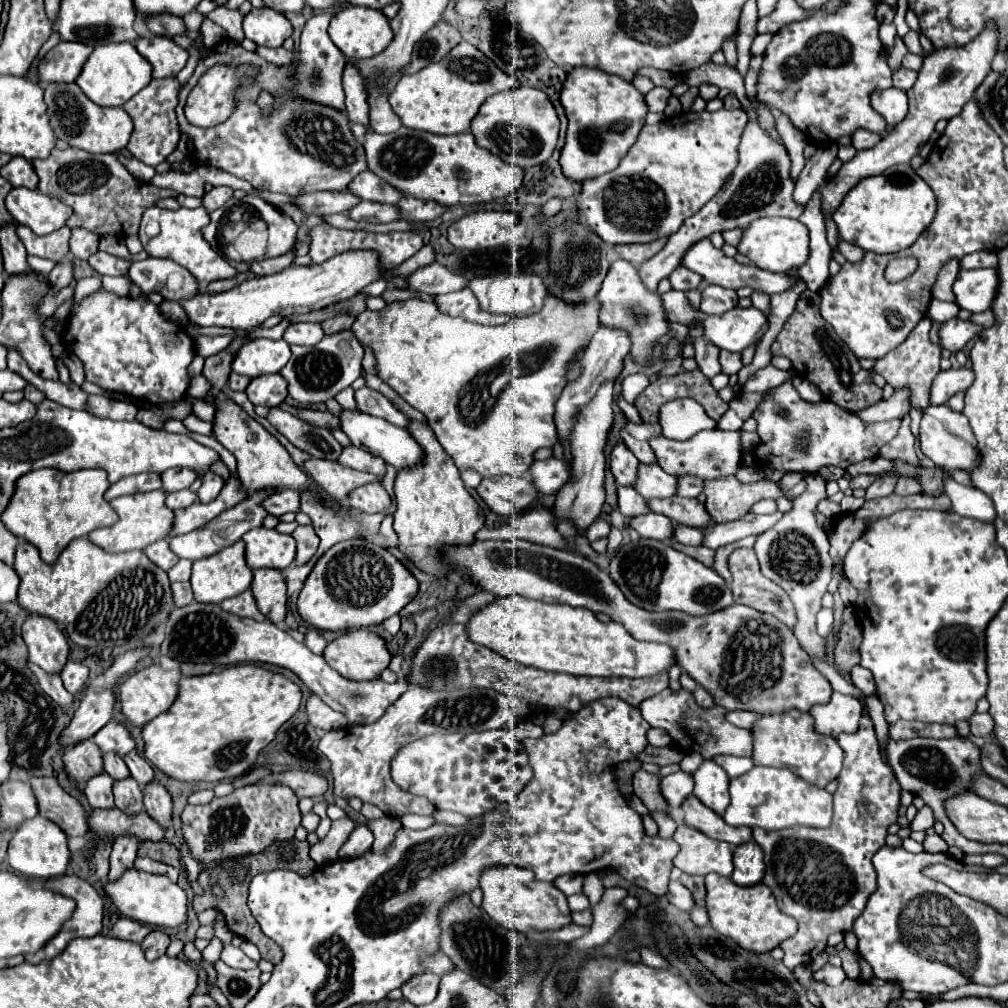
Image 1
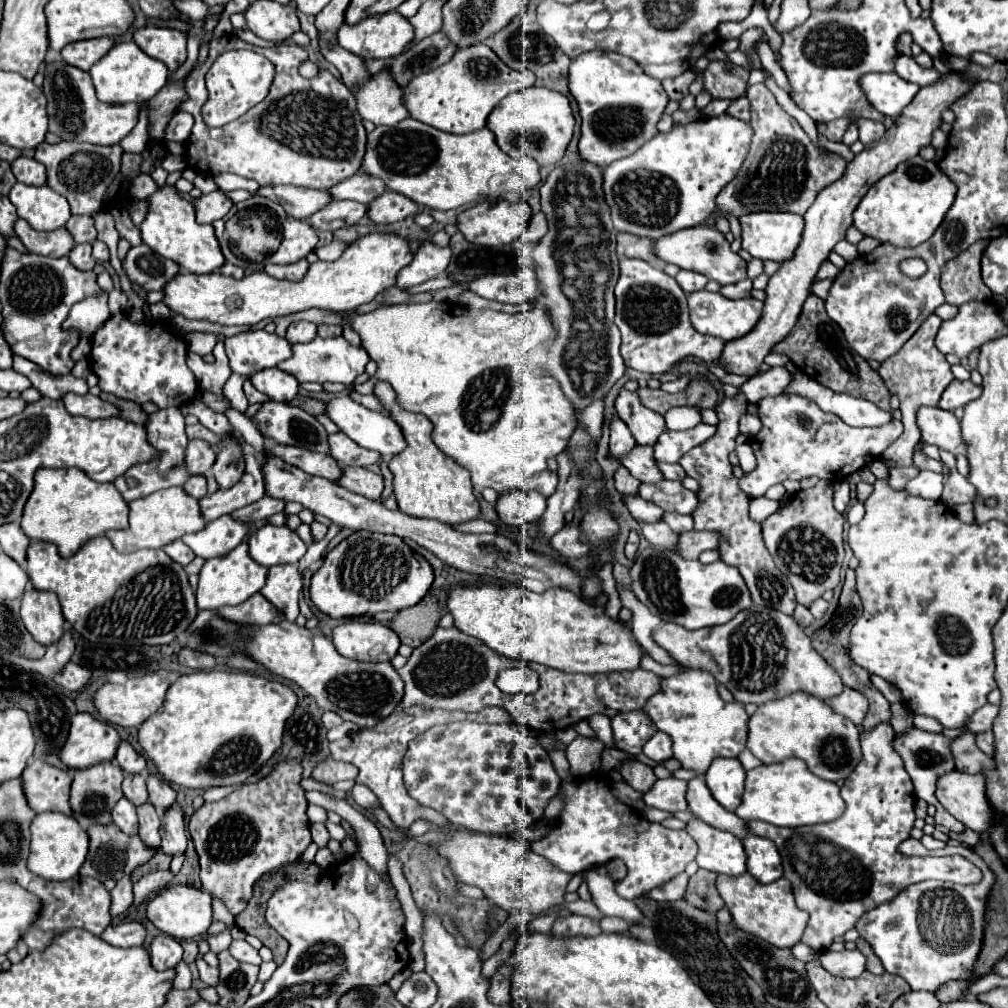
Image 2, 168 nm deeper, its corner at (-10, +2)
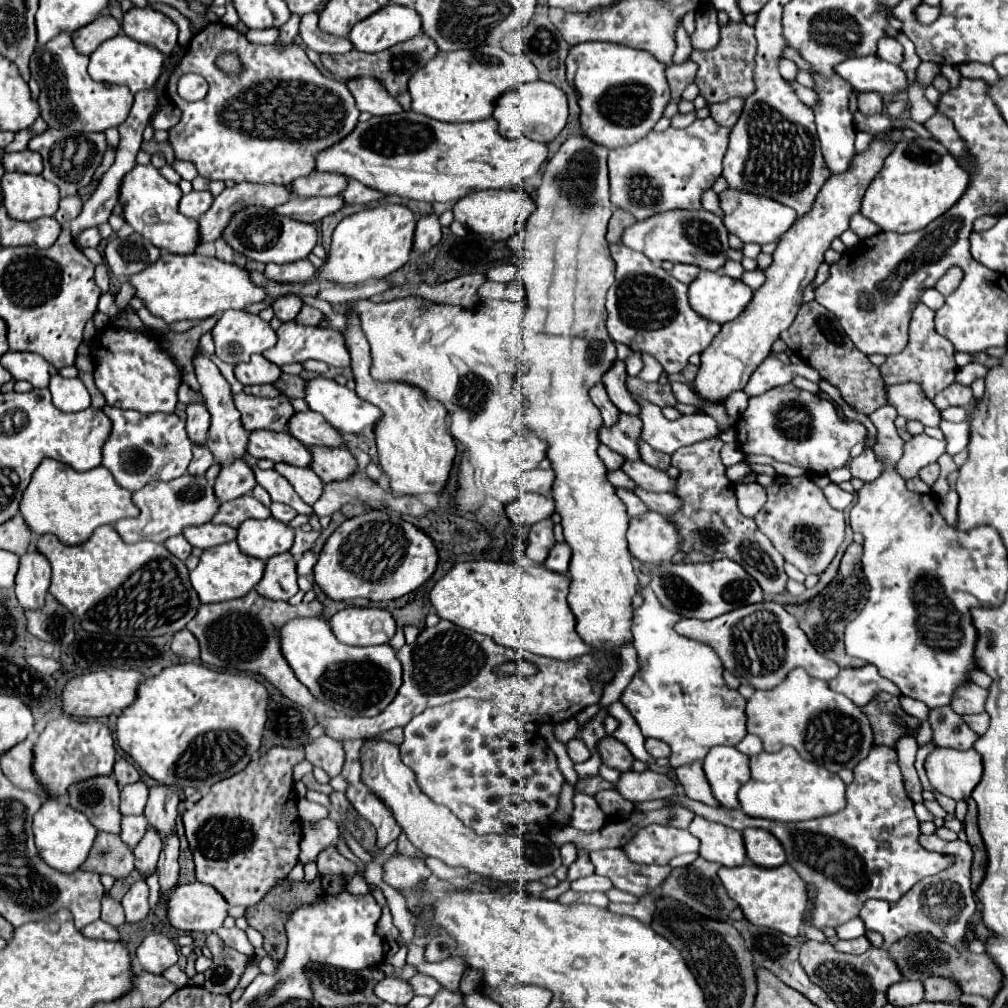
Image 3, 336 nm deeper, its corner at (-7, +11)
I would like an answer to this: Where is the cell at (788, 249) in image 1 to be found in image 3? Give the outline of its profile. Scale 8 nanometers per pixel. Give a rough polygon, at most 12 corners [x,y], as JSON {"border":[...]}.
{"border":[[719,193],[723,223],[743,243],[777,241],[797,213],[769,197]]}

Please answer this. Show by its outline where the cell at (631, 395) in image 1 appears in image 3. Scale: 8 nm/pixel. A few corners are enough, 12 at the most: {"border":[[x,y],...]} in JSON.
{"border":[[643,354],[644,368],[638,377],[658,381],[662,366],[649,354]]}

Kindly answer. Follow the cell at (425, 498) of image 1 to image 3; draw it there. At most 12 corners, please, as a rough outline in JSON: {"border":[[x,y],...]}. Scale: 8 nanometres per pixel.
{"border":[[351,313],[355,393],[381,409],[379,467],[395,493],[439,493],[457,447],[447,409],[419,387],[375,381]]}

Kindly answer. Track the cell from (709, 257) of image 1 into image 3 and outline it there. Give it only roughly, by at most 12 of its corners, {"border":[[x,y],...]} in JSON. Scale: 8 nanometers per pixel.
{"border":[[671,209],[629,225],[621,243],[717,271],[727,235],[711,211]]}

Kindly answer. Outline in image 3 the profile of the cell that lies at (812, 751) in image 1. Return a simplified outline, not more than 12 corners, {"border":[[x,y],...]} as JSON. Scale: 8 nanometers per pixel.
{"border":[[799,667],[747,701],[747,731],[831,773],[873,747],[863,709]]}

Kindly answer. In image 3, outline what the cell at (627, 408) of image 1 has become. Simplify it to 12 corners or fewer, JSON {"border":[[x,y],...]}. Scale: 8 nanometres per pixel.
{"border":[[631,353],[625,359],[627,373],[639,375],[643,359],[639,353]]}

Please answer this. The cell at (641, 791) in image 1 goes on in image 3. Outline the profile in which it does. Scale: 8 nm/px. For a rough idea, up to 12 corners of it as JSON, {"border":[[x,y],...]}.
{"border":[[613,737],[597,743],[607,767],[629,771],[631,751]]}

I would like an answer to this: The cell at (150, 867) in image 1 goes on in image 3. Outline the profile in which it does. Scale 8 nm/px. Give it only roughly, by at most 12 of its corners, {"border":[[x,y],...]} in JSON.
{"border":[[137,881],[123,897],[125,921],[139,923],[149,913],[149,887]]}

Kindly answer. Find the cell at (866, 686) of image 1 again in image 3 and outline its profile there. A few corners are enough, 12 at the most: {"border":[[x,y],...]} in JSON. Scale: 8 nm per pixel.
{"border":[[873,665],[841,669],[829,687],[859,707],[883,691]]}

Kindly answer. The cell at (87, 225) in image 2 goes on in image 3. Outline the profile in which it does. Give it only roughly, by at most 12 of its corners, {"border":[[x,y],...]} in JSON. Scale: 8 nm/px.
{"border":[[79,195],[63,197],[55,219],[69,223],[81,213]]}

